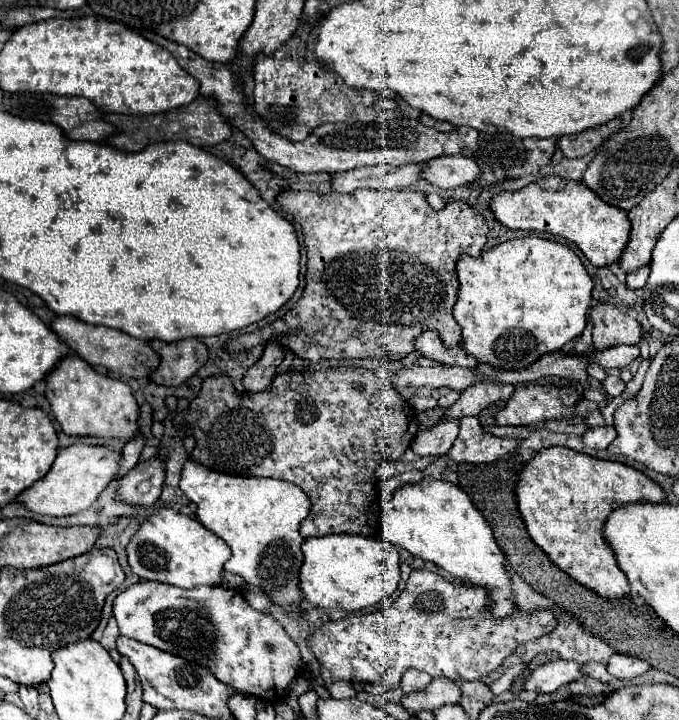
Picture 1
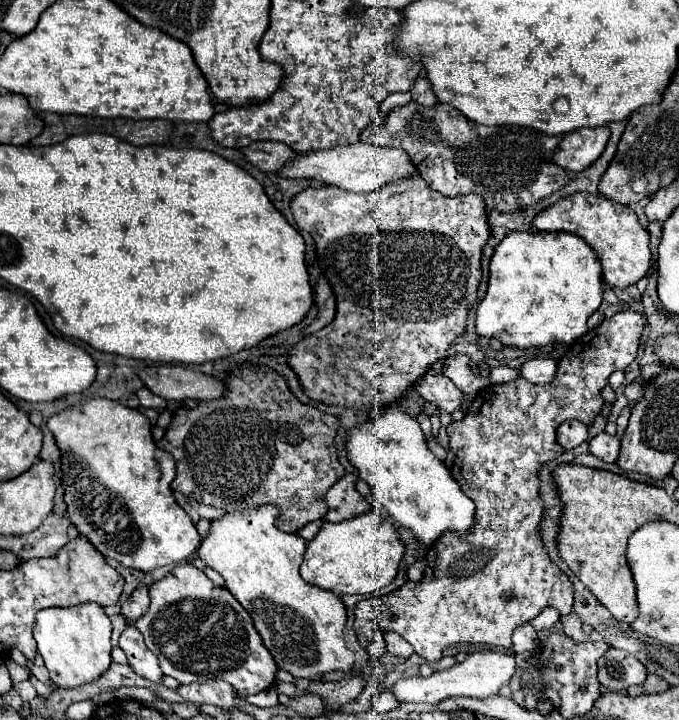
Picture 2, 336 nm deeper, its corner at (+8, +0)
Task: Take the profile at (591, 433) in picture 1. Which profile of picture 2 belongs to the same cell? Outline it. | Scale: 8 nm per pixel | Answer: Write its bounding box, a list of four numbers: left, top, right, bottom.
[590,432,620,462]

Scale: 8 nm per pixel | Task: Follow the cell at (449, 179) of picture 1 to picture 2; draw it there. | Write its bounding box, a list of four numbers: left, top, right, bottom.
[278,142,416,192]

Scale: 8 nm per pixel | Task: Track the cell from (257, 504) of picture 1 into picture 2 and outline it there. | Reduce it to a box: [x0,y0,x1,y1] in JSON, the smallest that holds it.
[198,504,354,678]

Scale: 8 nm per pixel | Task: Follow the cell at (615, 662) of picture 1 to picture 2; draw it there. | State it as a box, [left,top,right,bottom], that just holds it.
[598,648,646,692]

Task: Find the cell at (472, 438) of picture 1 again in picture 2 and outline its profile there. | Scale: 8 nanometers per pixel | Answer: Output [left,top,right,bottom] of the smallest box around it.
[556,420,588,448]

